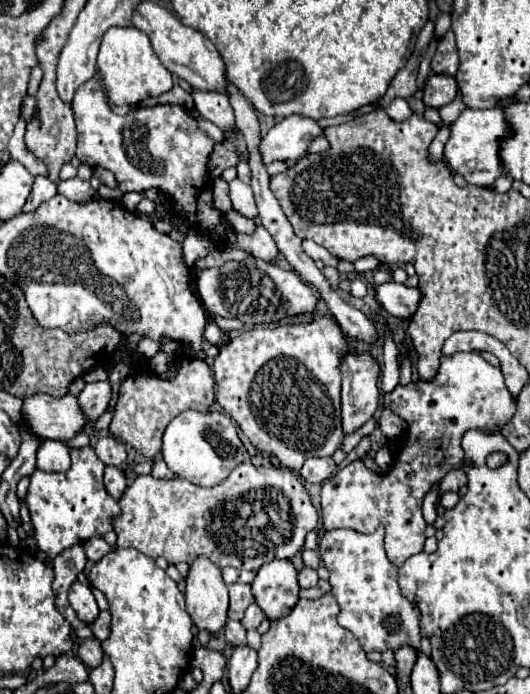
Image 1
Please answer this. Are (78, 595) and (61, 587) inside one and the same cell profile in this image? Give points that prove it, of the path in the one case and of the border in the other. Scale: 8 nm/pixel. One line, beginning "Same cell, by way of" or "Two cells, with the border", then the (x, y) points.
Two cells, with the border (78, 580), (73, 582), (69, 590), (68, 599), (71, 608), (86, 623)

